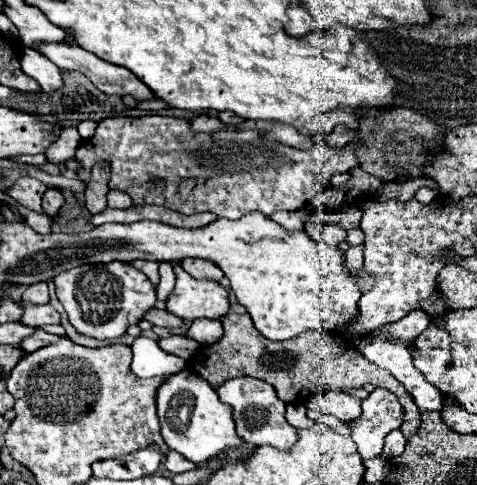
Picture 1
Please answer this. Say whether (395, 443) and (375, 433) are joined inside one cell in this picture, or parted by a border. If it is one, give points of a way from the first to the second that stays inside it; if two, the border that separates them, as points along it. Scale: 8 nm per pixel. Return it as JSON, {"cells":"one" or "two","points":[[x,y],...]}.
{"cells":"two","points":[[381,457],[381,455],[383,454],[385,437],[389,433],[391,433],[391,431],[400,429]]}

